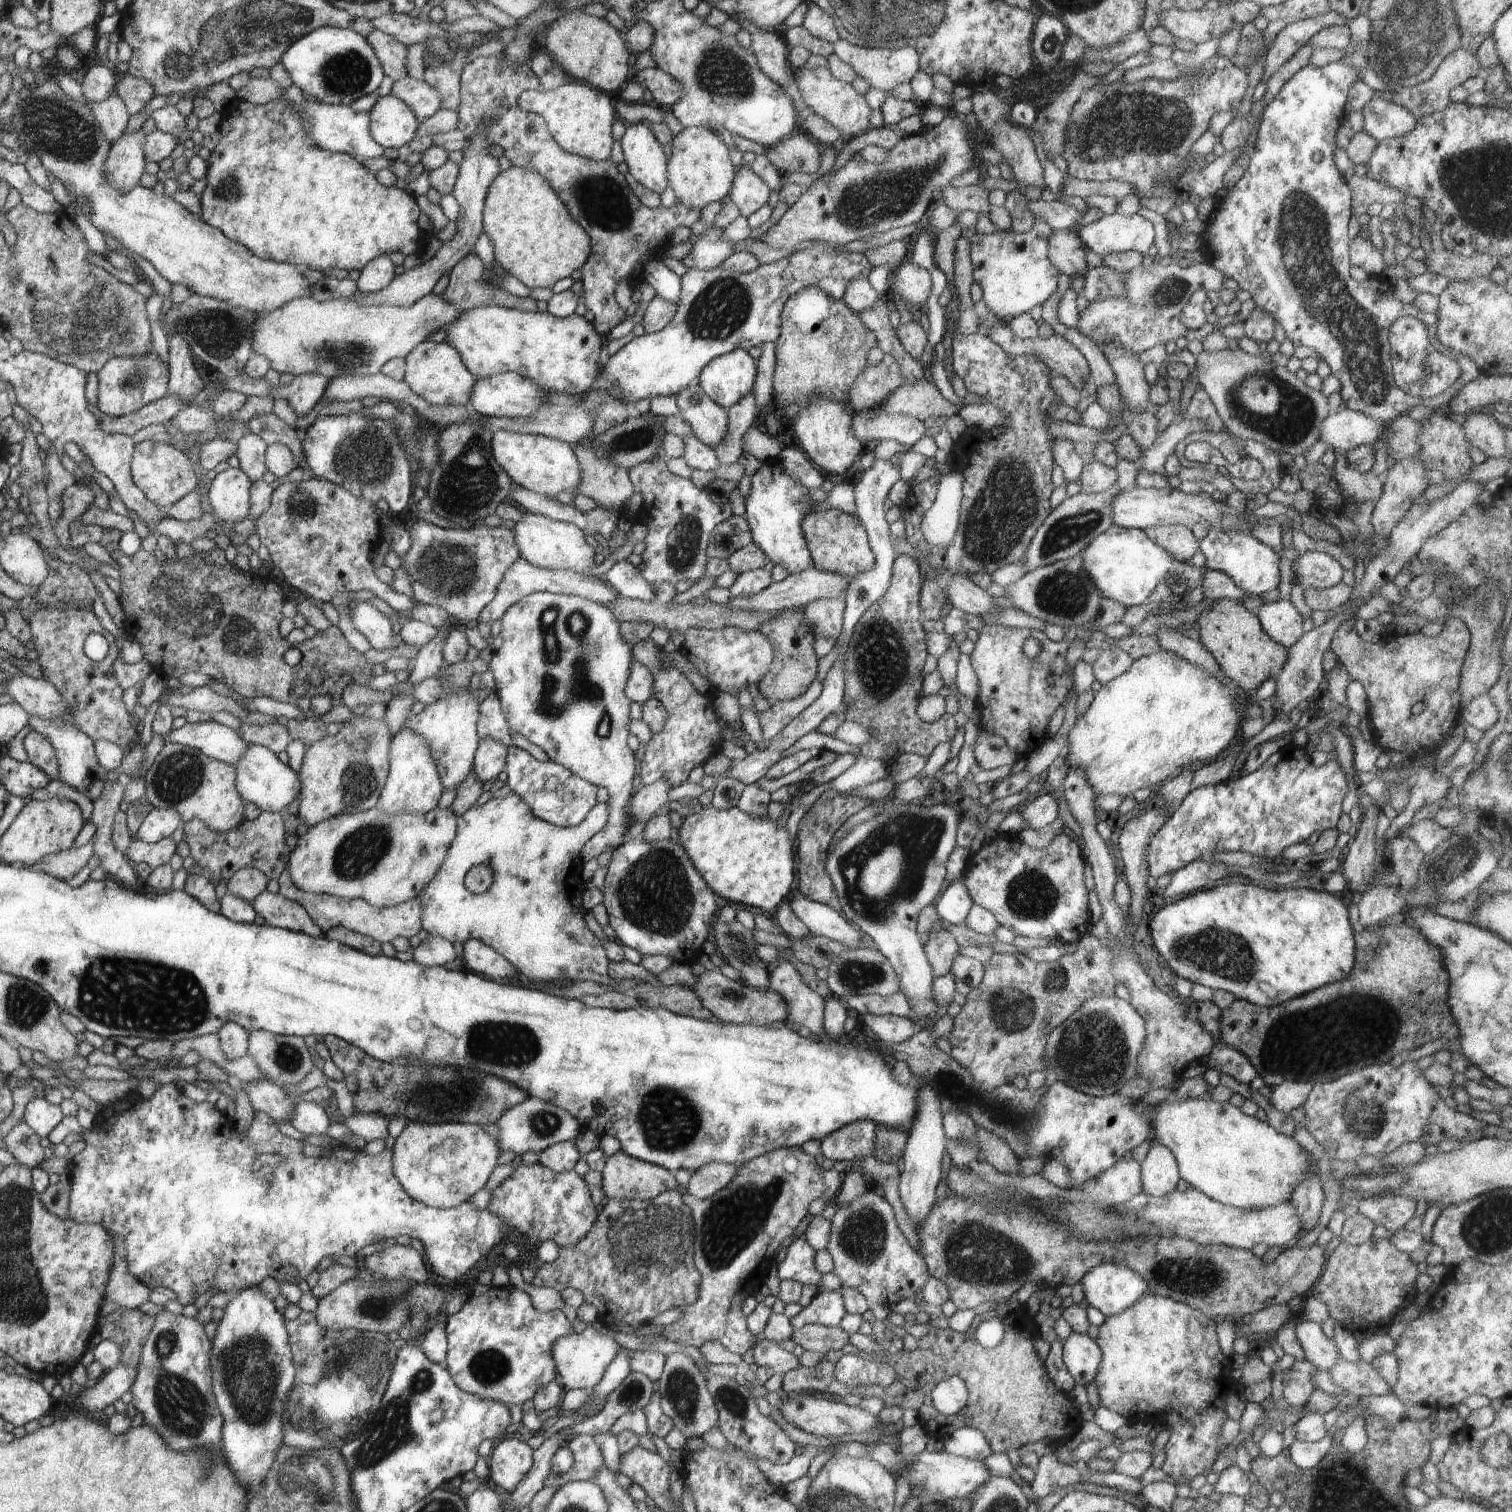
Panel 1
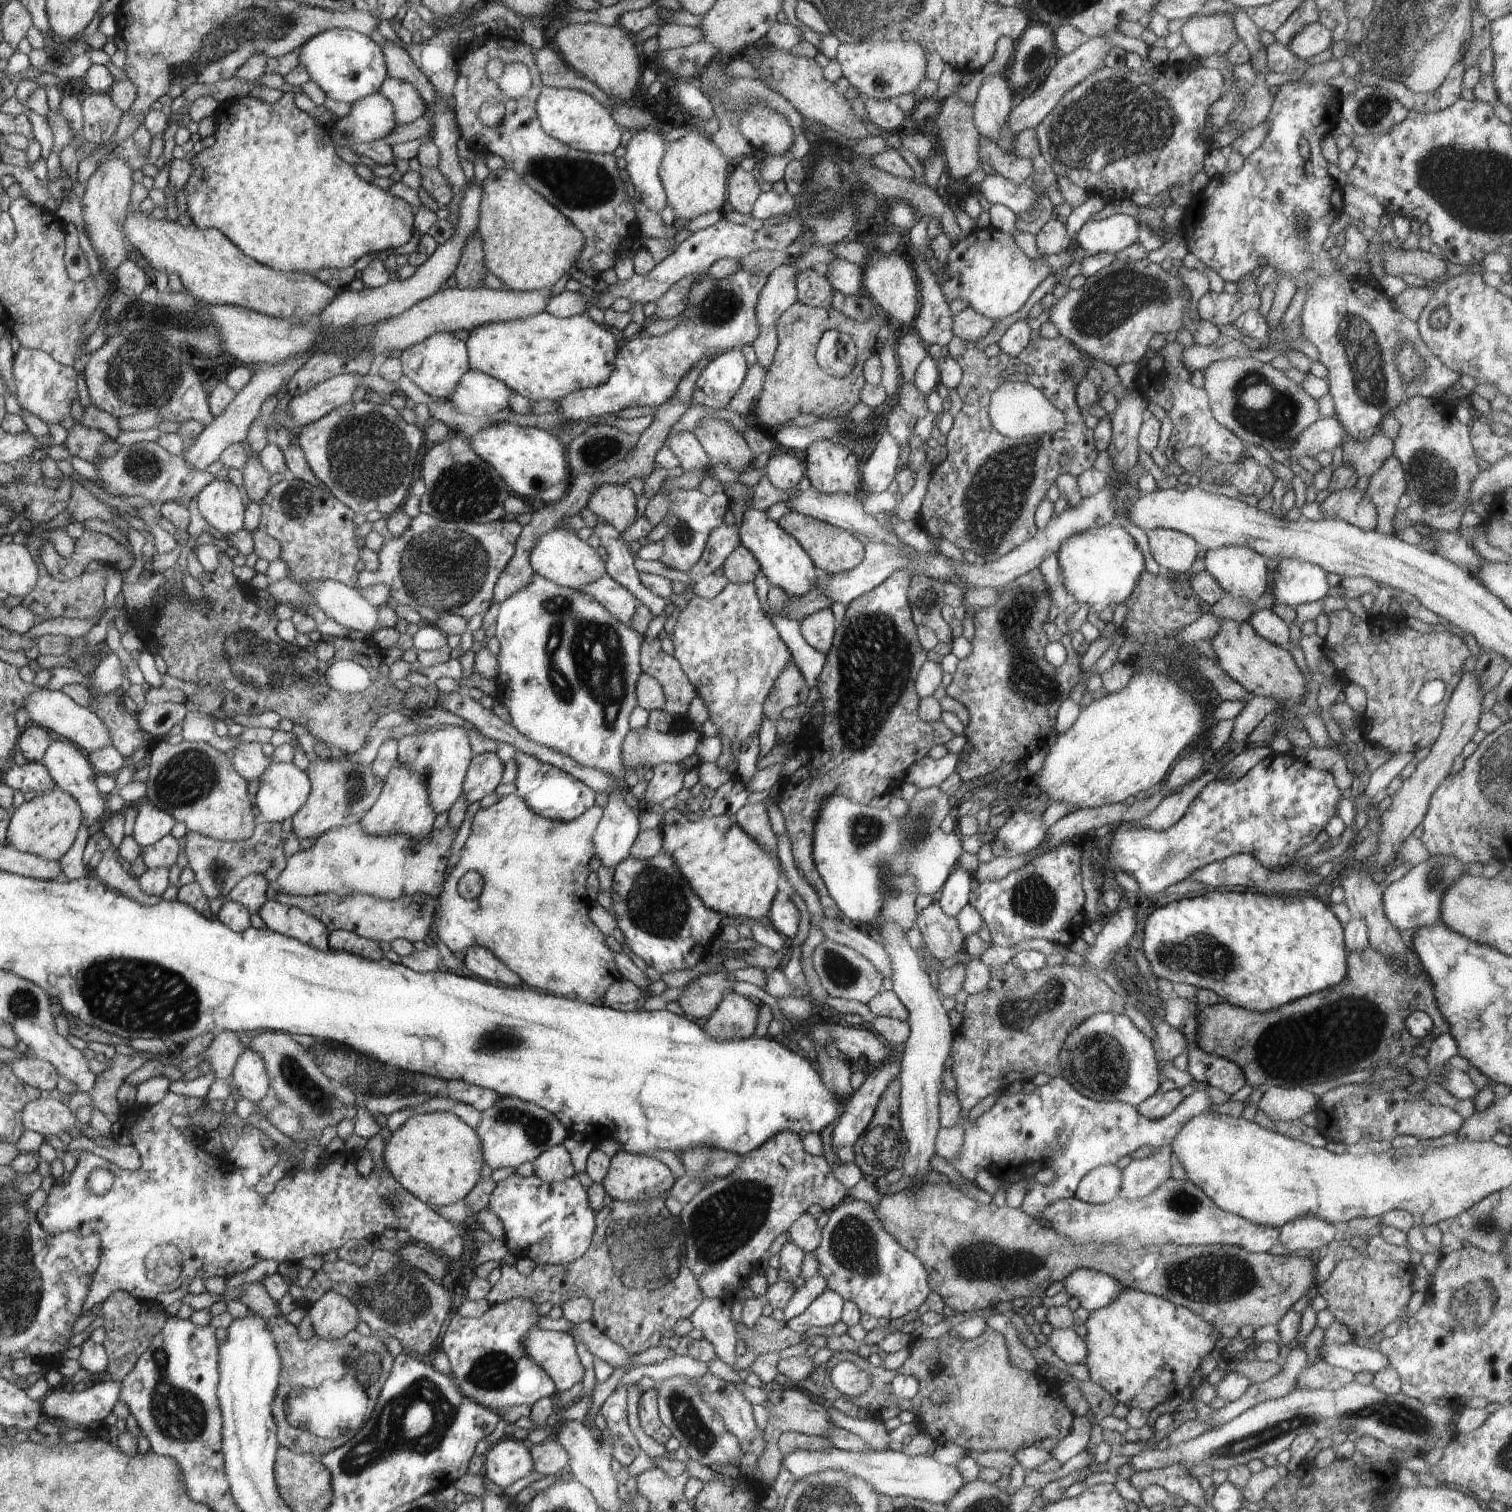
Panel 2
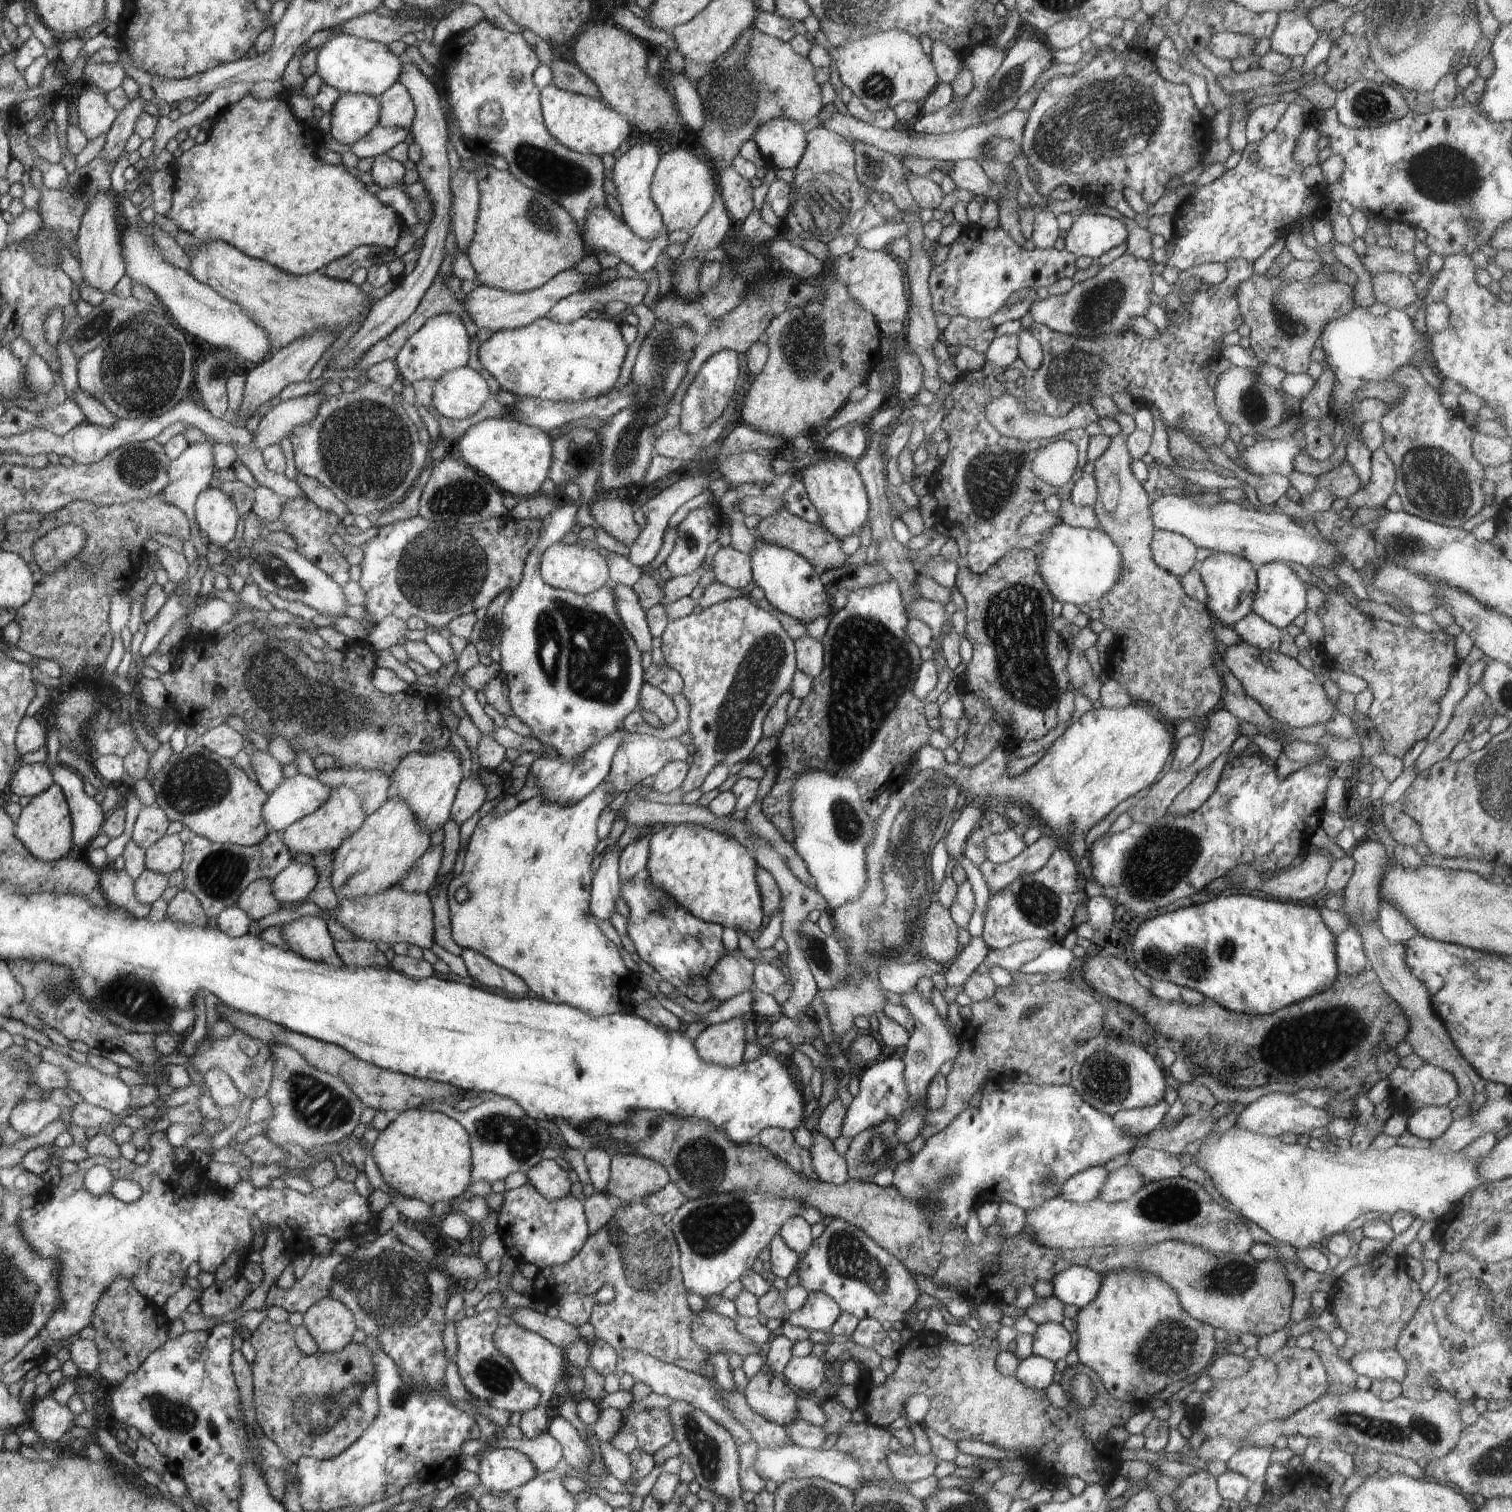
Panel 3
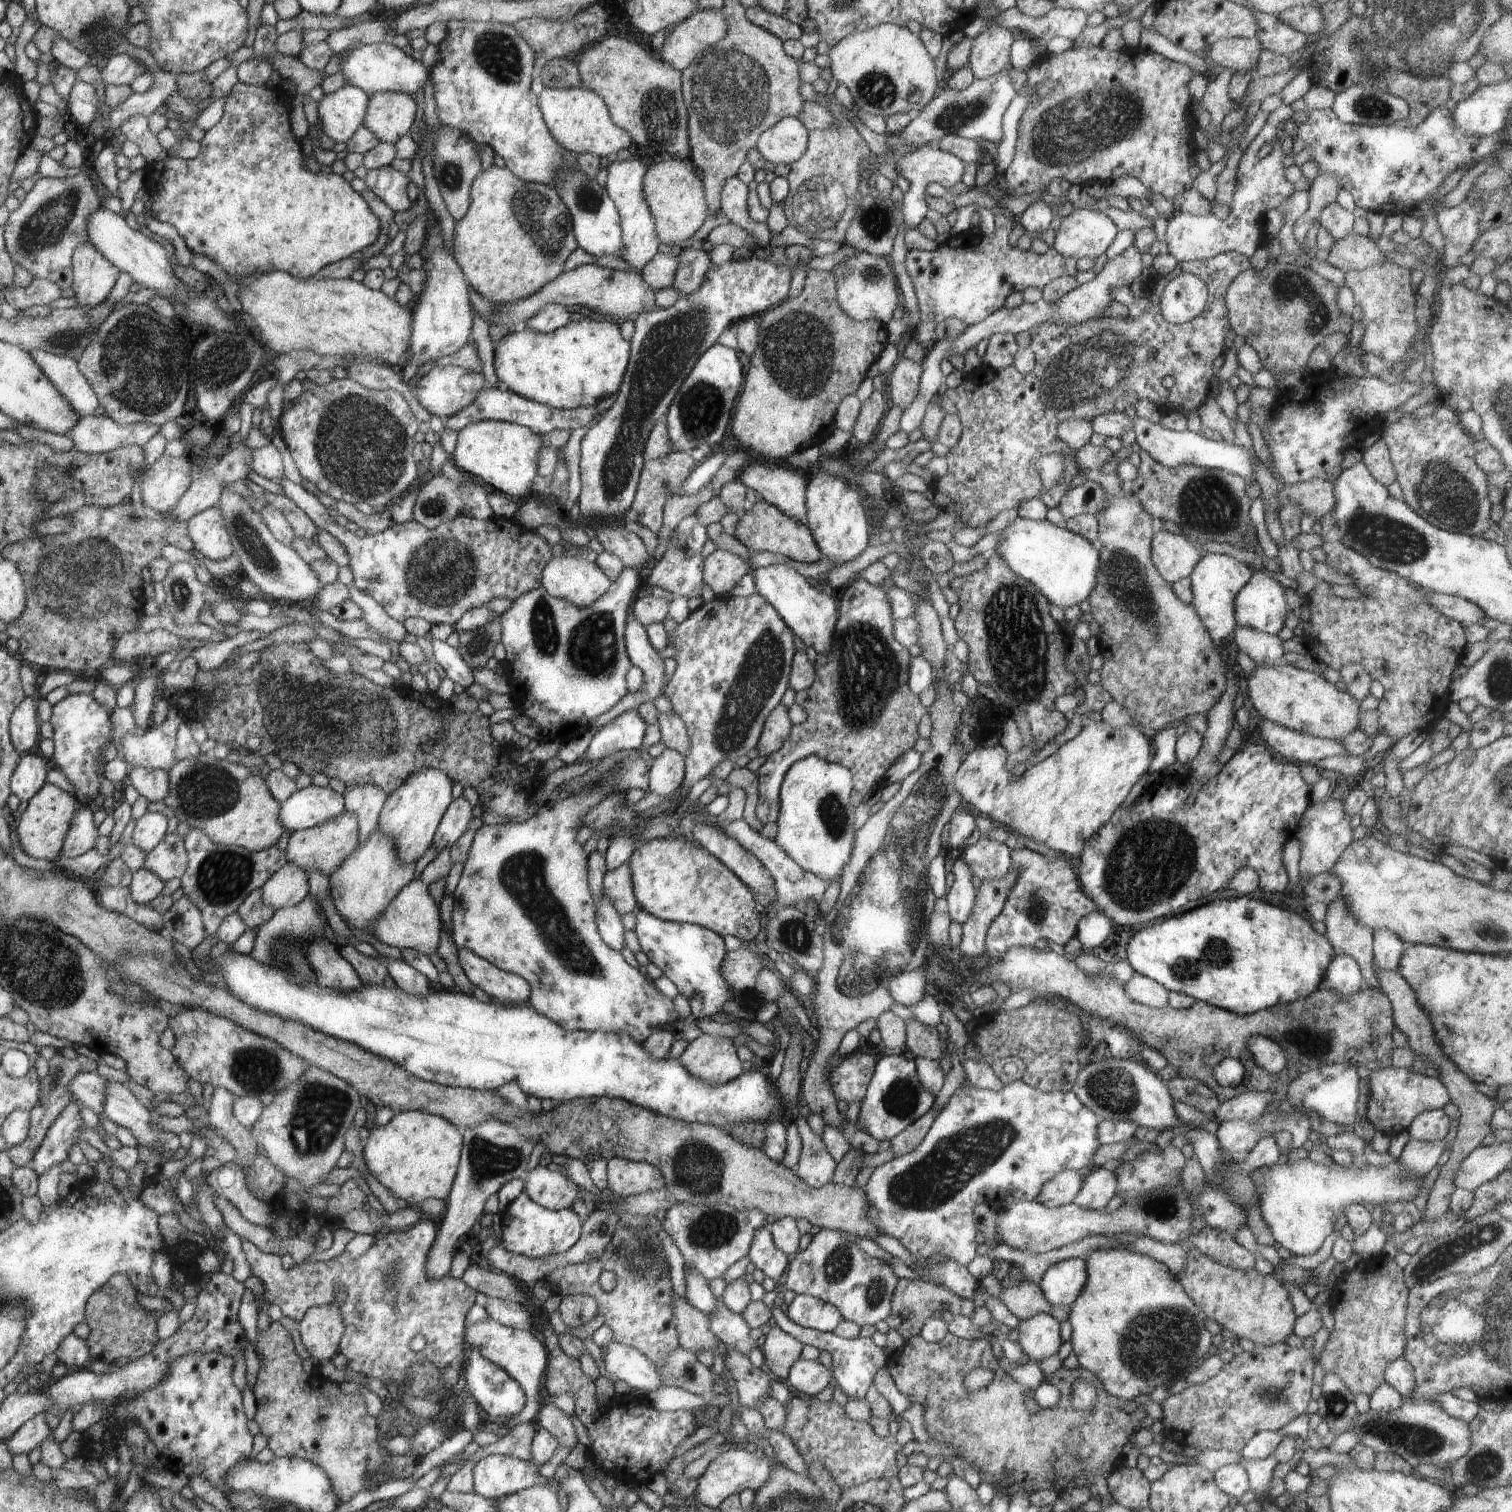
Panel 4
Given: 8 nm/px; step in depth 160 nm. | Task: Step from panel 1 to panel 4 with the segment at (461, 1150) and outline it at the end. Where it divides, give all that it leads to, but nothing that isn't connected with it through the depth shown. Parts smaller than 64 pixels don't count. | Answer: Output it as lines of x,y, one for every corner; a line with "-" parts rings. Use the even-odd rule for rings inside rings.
398,1111
388,1125
369,1132
363,1161
369,1172
386,1186
402,1205
418,1208
420,1201
447,1200
461,1162
464,1129
424,1111

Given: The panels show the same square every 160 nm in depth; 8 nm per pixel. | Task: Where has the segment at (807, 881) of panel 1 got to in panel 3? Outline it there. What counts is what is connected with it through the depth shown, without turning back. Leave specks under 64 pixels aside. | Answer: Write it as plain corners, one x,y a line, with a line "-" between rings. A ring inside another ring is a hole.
892,578
875,586
852,590
848,594
848,604
829,617
828,630
820,638
824,646
823,670
814,678
812,692
800,701
798,712
789,718
779,739
773,756
778,776
759,807
786,842
794,844
793,792
802,774
822,770
840,778
852,778
859,788
861,800
867,805
883,792
898,792
908,780
914,754
929,745
932,728
928,727
929,720
925,716
926,702
913,694
923,661
920,648
906,634
908,622
910,618
898,582

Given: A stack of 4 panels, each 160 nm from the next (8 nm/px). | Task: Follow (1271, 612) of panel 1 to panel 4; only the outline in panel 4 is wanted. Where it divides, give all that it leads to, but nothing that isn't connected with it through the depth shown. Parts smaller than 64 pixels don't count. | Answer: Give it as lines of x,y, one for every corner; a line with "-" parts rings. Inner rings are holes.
1238,626
1234,632
1236,650
1247,654
1258,664
1277,664
1283,661
1283,642
1278,635
1266,634
1260,630
1252,630
1248,626

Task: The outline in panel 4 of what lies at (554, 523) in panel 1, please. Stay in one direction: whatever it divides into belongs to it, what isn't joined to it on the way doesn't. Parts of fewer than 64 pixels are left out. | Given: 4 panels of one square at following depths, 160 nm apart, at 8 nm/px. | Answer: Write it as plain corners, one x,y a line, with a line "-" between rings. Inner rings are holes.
559,552
553,557
553,561
545,567
542,587
554,598
562,598
568,602
576,603
577,606
591,606
602,594
609,593
613,587
613,581
601,570
596,562
582,560
582,555
562,556

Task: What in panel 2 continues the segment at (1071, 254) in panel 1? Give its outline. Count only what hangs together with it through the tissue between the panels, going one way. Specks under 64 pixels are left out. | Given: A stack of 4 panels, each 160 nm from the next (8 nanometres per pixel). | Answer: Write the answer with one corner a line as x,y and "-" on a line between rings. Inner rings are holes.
1056,215
1046,222
1036,236
1038,251
1042,255
1055,255
1066,252
1072,238
1066,230
1063,218

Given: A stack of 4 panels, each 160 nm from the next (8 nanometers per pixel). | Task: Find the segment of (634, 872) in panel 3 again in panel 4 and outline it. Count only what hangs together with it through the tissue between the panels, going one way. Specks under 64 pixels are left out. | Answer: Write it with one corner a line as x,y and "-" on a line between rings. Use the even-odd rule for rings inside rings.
627,862
616,870
605,874
603,896
613,899
613,905
620,916
627,912
633,912
638,908
631,881
631,872

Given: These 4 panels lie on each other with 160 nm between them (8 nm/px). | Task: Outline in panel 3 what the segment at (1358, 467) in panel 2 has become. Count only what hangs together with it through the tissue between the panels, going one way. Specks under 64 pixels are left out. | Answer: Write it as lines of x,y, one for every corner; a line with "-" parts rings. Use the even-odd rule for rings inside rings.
1344,460
1344,462
1336,468
1317,478
1320,480
1320,482
1318,482
1318,488
1322,488
1322,490
1332,490
1334,496
1338,496
1338,499
1348,499
1362,489
1360,480
1358,480
1358,474
1356,474
1354,468
1348,464
1348,460

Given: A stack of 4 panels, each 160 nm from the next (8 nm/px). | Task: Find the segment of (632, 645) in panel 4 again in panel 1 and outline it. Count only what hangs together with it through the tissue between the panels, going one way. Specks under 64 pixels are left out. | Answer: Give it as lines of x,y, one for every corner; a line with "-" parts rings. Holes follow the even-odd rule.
521,557
506,570
505,577
502,578
501,585
497,589
497,597
485,607
485,611
477,619
479,624
492,624
502,618
508,608
511,608
536,592
550,592
554,594
564,594
578,596
589,599
590,601
601,603
602,605
612,602
618,598
618,594
609,587
609,584
602,582
599,576
588,576
586,573
575,572
574,570
551,570
548,568
539,568
523,560

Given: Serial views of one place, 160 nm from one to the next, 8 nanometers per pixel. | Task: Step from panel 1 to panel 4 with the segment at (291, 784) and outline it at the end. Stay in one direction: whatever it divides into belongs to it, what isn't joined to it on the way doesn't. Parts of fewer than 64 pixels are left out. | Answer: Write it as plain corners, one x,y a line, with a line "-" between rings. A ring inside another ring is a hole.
308,784
281,803
280,820
289,831
310,829
345,810
345,798
330,787

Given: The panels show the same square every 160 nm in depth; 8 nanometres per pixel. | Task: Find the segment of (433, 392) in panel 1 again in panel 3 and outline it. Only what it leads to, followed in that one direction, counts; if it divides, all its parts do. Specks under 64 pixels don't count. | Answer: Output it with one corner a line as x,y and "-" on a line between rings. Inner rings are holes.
446,312
436,314
436,316
428,318
424,322
424,326
408,338
408,342
398,350
394,360
400,378
407,388
417,381
441,381
452,370
466,367
470,336
466,334
463,321
456,314

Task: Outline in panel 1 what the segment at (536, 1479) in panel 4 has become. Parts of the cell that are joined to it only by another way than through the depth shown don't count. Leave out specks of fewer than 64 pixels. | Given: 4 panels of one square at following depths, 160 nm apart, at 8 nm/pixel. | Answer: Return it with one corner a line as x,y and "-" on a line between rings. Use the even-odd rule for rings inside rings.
518,1435
506,1436
488,1458
492,1485
514,1492
525,1480
532,1467
532,1448
518,1440

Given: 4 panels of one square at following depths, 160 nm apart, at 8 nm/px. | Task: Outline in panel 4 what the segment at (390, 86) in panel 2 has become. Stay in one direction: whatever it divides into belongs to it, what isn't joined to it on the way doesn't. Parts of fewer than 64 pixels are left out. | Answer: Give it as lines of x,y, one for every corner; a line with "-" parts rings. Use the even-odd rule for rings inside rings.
386,91
369,96
369,114
364,125
378,140
395,143
409,133
418,112
412,95

